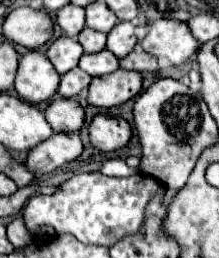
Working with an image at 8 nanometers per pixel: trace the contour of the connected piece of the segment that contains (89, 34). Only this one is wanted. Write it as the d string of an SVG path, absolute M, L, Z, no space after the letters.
M85 27L85 29L79 33L77 41L83 45L85 53L97 53L97 51L103 51L103 49L105 49L107 35L105 35L105 33L99 33L99 31L95 31L95 29Z

